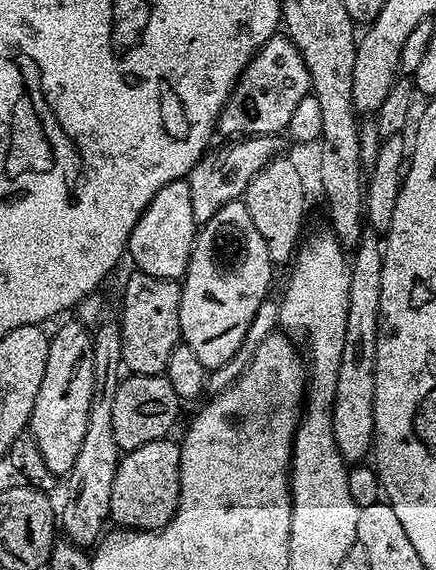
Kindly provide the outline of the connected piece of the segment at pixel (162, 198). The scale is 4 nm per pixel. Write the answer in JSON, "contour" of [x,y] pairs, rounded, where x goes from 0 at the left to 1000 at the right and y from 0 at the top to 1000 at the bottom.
{"contour":[[[408,312],[378,323],[378,330],[351,344],[296,414],[291,446],[310,458],[307,472],[317,479],[411,491],[429,477],[450,409],[452,391],[443,379],[443,349],[433,346],[433,323],[429,312]]]}

